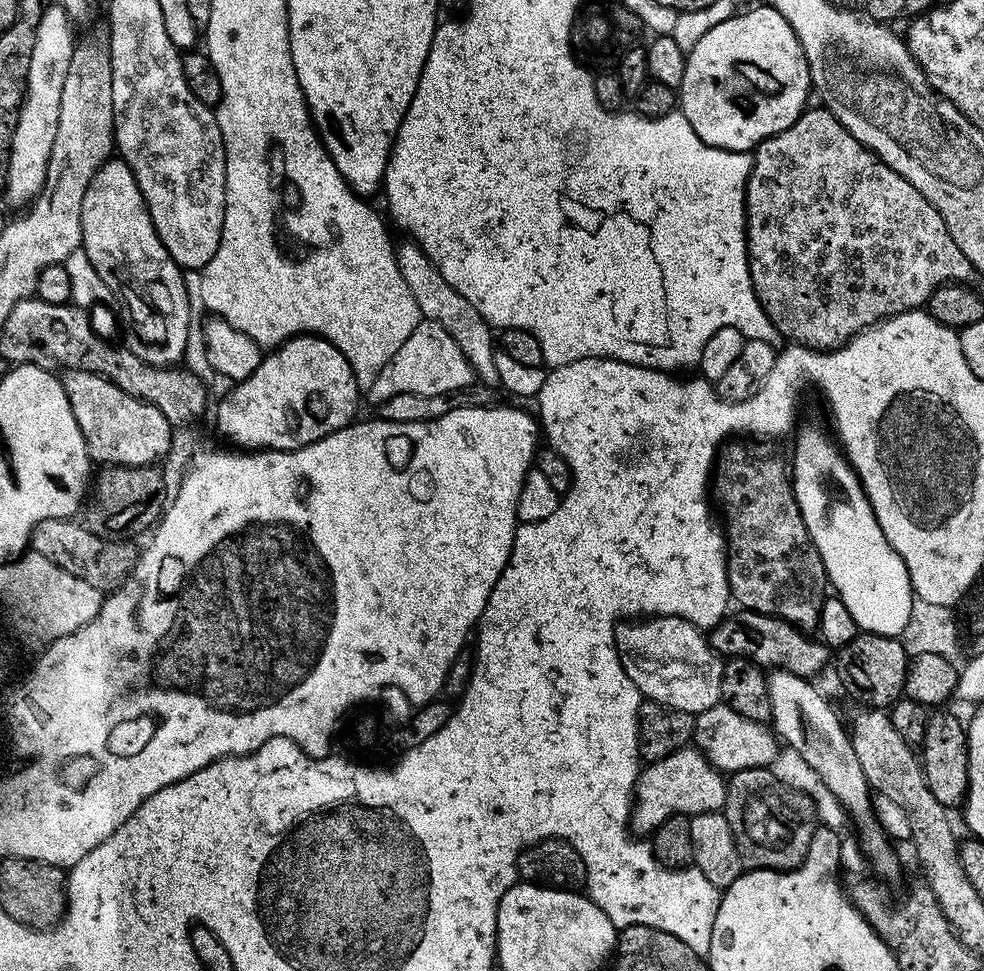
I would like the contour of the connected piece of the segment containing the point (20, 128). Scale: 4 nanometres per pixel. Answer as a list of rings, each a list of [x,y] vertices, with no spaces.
[[[51,6],[42,14],[33,52],[30,54],[29,74],[26,78],[24,104],[14,130],[12,145],[4,172],[4,196],[16,210],[27,209],[44,188],[54,138],[58,135],[58,109],[62,107],[62,85],[70,71],[70,58],[74,47],[74,25],[63,7]]]

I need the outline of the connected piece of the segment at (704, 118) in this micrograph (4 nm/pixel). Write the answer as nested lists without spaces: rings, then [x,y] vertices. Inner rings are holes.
[[[764,2],[761,3],[761,8],[752,8],[749,12],[737,11],[730,18],[718,22],[718,26],[714,26],[714,30],[709,30],[709,32],[686,53],[686,71],[682,73],[682,82],[678,89],[678,110],[684,115],[686,122],[690,122],[690,126],[694,126],[694,134],[698,134],[698,138],[702,138],[702,142],[706,142],[709,148],[721,148],[722,150],[730,150],[731,152],[751,153],[756,145],[760,144],[766,138],[770,138],[774,134],[786,130],[805,112],[806,105],[809,103],[809,101],[807,102],[808,92],[810,96],[811,88],[812,79],[810,78],[808,63],[804,57],[802,46],[790,26],[790,22],[786,22],[786,18],[782,18],[782,14],[778,14],[778,10],[774,10],[768,3]]]

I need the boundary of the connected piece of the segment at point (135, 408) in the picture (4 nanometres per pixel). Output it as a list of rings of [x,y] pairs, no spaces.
[[[65,371],[62,383],[66,392],[66,398],[70,402],[70,410],[74,412],[74,422],[78,424],[78,430],[82,432],[82,438],[88,447],[88,454],[93,461],[100,466],[142,466],[143,464],[155,465],[172,448],[172,432],[174,426],[166,418],[162,418],[162,412],[153,404],[142,402],[126,390],[122,390],[116,384],[110,383],[93,372],[69,372]]]

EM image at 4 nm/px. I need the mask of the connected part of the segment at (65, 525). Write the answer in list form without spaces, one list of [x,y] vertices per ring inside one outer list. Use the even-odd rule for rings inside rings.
[[[72,518],[38,522],[38,526],[34,526],[30,541],[31,551],[42,554],[42,558],[50,558],[50,562],[66,570],[66,574],[74,574],[74,578],[82,578],[90,586],[94,586],[94,590],[105,594],[119,588],[121,582],[132,572],[138,555],[138,548],[134,545],[135,543],[132,542],[98,538],[85,528],[83,523]]]

